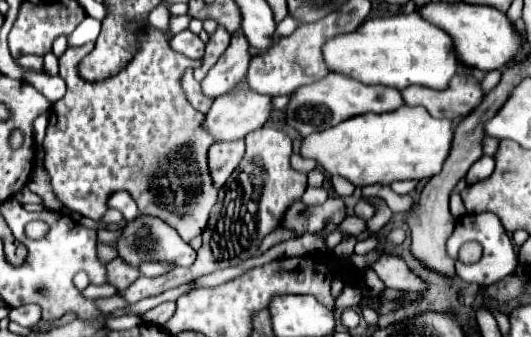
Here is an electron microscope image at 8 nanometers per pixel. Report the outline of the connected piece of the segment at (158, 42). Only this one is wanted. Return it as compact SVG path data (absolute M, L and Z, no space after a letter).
M147 28L141 52L127 64L127 68L105 82L91 84L79 78L77 64L94 47L95 42L89 42L85 46L69 48L59 58L59 76L67 84L67 94L53 104L43 140L45 168L53 194L65 208L85 218L99 220L107 210L109 194L127 190L137 202L139 212L167 220L167 224L173 224L179 236L189 242L207 226L207 216L217 196L207 172L207 148L213 144L213 140L207 136L207 132L199 132L203 112L189 104L181 88L181 78L187 68L193 68L193 60L169 48L169 40L163 32Z

